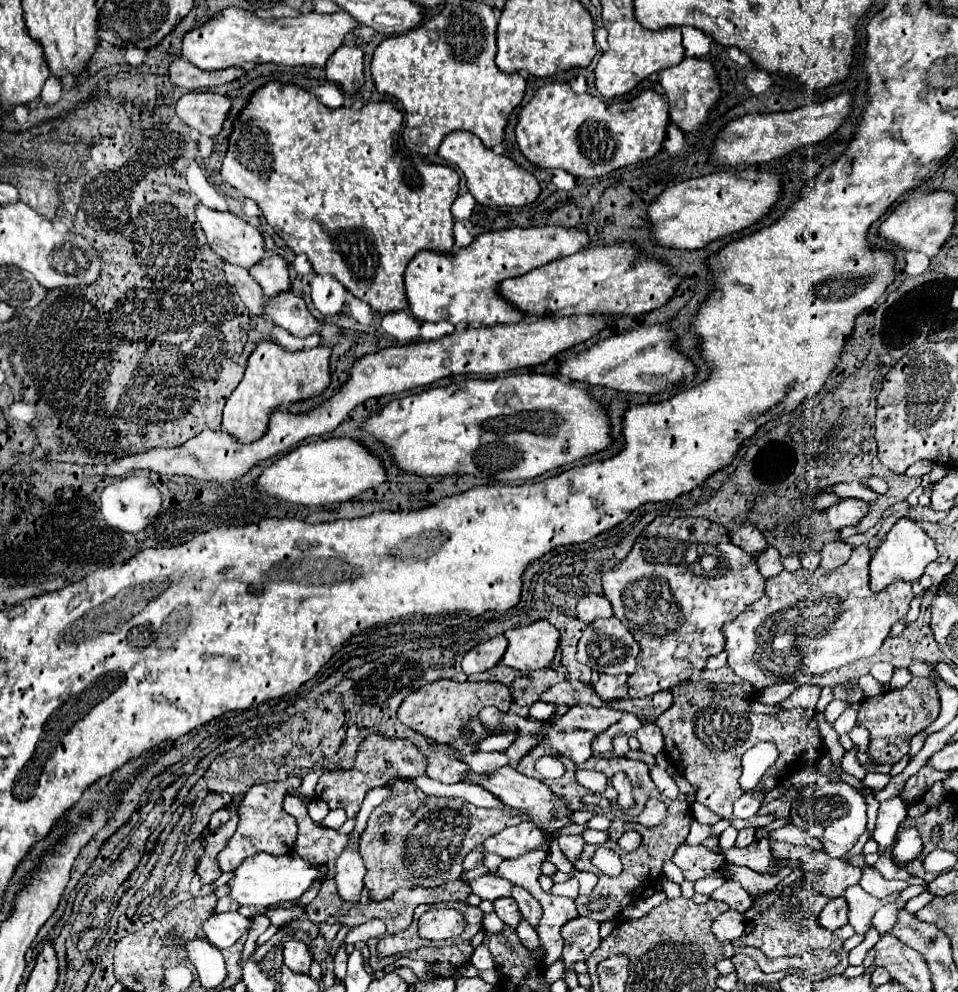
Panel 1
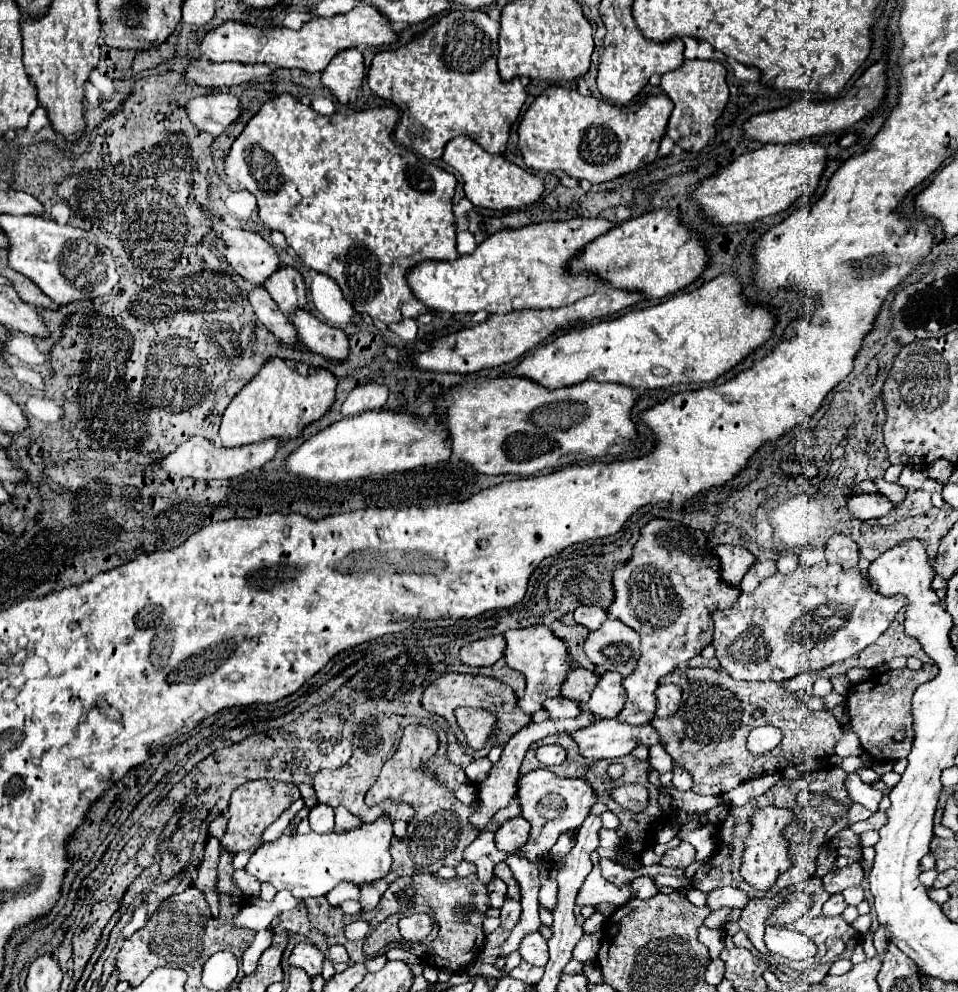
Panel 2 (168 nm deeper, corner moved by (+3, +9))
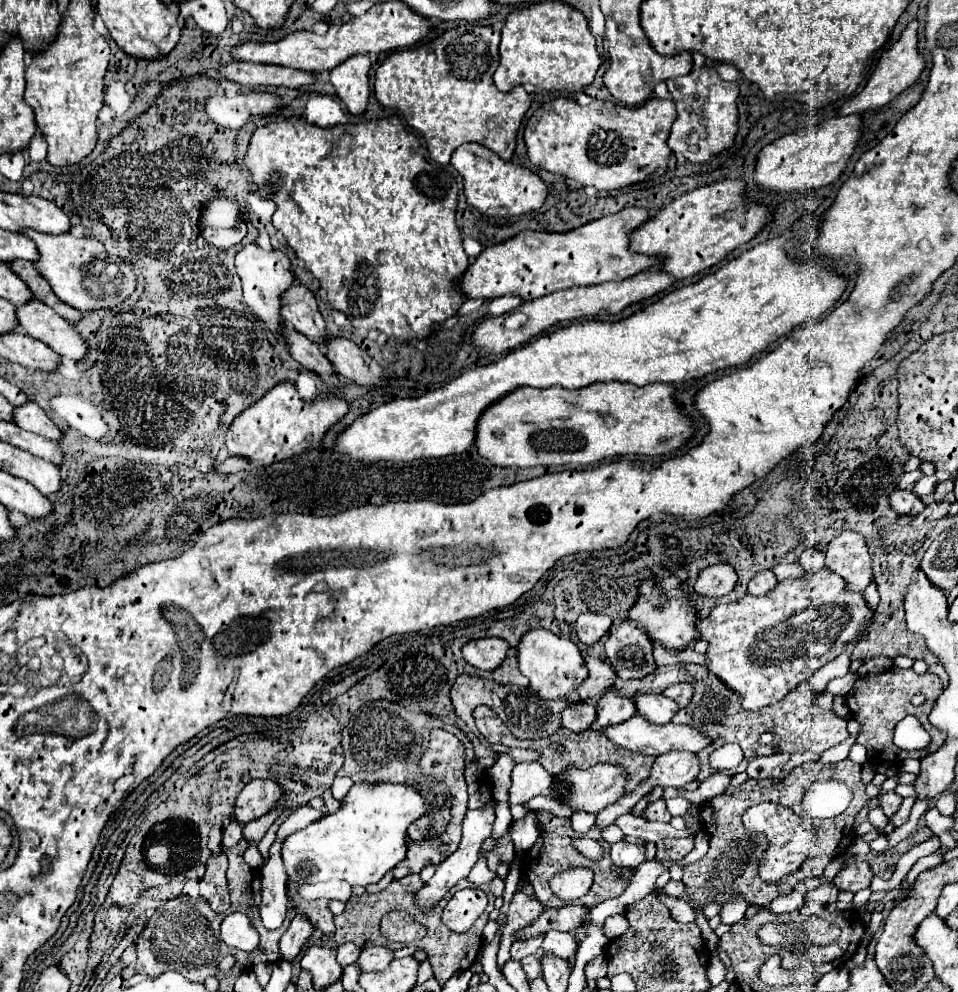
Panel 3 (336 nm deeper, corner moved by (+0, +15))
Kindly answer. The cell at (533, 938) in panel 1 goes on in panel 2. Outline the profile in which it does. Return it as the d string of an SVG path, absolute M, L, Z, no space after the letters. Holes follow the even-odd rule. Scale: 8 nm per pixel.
M531 932L523 938L519 952L523 956L525 962L533 964L533 966L541 966L545 968L545 964L549 962L549 950L547 950L547 942L541 936L541 932Z

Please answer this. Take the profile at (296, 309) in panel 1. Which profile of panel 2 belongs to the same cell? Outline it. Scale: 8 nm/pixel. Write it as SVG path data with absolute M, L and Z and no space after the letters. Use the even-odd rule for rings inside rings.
M299 310L297 316L291 318L297 326L299 340L315 354L321 354L325 360L333 364L343 364L349 356L347 334L339 328L319 322L309 310Z

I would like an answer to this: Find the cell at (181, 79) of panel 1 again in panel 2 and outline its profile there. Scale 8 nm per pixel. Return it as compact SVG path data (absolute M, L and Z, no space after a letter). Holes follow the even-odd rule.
M193 60L185 72L185 78L203 88L225 88L239 86L267 74L271 74L271 68L265 64L215 64L209 60Z

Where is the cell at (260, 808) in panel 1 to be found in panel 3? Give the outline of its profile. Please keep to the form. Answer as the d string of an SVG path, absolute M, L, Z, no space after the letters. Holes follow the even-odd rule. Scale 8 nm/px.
M274 780L248 782L236 798L236 808L234 808L236 820L244 826L250 820L260 818L262 814L266 814L268 810L272 810L276 806L276 802L282 798L282 794L284 794L282 784L278 784Z

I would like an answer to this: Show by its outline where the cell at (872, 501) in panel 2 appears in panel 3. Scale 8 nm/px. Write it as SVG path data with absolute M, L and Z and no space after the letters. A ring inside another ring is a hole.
M896 490L896 492L892 492L890 498L888 498L888 504L890 504L890 508L892 508L894 512L898 512L898 514L918 514L918 512L924 510L922 500L920 500L916 494L906 492L906 490Z

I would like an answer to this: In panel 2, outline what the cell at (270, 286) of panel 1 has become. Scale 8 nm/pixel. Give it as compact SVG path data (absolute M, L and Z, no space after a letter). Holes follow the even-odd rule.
M279 268L273 278L265 282L265 290L289 318L293 318L297 310L307 308L307 286L295 268Z

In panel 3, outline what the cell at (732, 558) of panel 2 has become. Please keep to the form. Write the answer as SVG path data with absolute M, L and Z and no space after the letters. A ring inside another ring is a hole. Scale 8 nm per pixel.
M718 562L698 574L694 590L702 596L724 596L734 590L736 580L738 576L734 566L730 562Z

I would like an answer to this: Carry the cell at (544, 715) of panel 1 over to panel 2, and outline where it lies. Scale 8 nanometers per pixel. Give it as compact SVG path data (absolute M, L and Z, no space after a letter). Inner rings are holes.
M563 696L549 698L543 708L551 714L551 718L577 718L581 714L579 704L573 700L565 700Z

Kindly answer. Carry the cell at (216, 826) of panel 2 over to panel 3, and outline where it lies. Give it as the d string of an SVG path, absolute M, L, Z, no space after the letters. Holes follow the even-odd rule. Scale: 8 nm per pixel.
M232 820L224 830L222 830L222 846L230 848L232 844L236 844L242 838L242 826L236 824L236 820Z

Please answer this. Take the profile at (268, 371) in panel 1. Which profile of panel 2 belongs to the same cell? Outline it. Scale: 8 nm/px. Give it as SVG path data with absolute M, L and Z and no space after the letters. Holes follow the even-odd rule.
M271 358L261 372L233 398L223 414L219 428L219 440L223 448L245 446L275 438L289 442L301 434L301 430L325 416L335 402L337 378L327 370L311 370L309 376L295 372L285 360Z

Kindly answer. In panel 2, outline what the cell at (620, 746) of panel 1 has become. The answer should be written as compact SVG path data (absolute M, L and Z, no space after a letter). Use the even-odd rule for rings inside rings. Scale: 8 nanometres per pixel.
M597 720L573 732L573 738L579 746L579 754L592 759L621 758L639 746L663 746L659 732L651 724L629 726L619 720Z

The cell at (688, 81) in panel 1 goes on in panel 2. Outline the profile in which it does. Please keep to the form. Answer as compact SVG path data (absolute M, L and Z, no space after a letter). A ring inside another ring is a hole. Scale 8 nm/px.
M685 60L679 70L661 76L663 92L673 100L675 108L669 118L667 136L685 152L701 152L711 138L717 136L715 122L729 102L729 88L725 82L725 68L715 60Z

